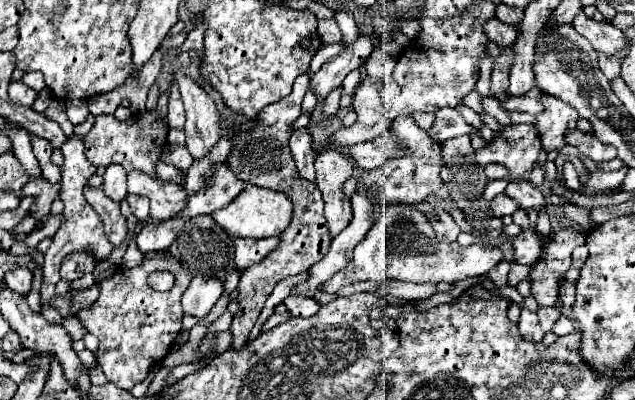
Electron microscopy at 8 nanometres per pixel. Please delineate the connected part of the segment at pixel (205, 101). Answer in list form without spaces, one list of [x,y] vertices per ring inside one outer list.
[[[174,73],[186,109],[186,147],[194,159],[202,159],[222,137],[218,111],[210,95],[188,73]]]

